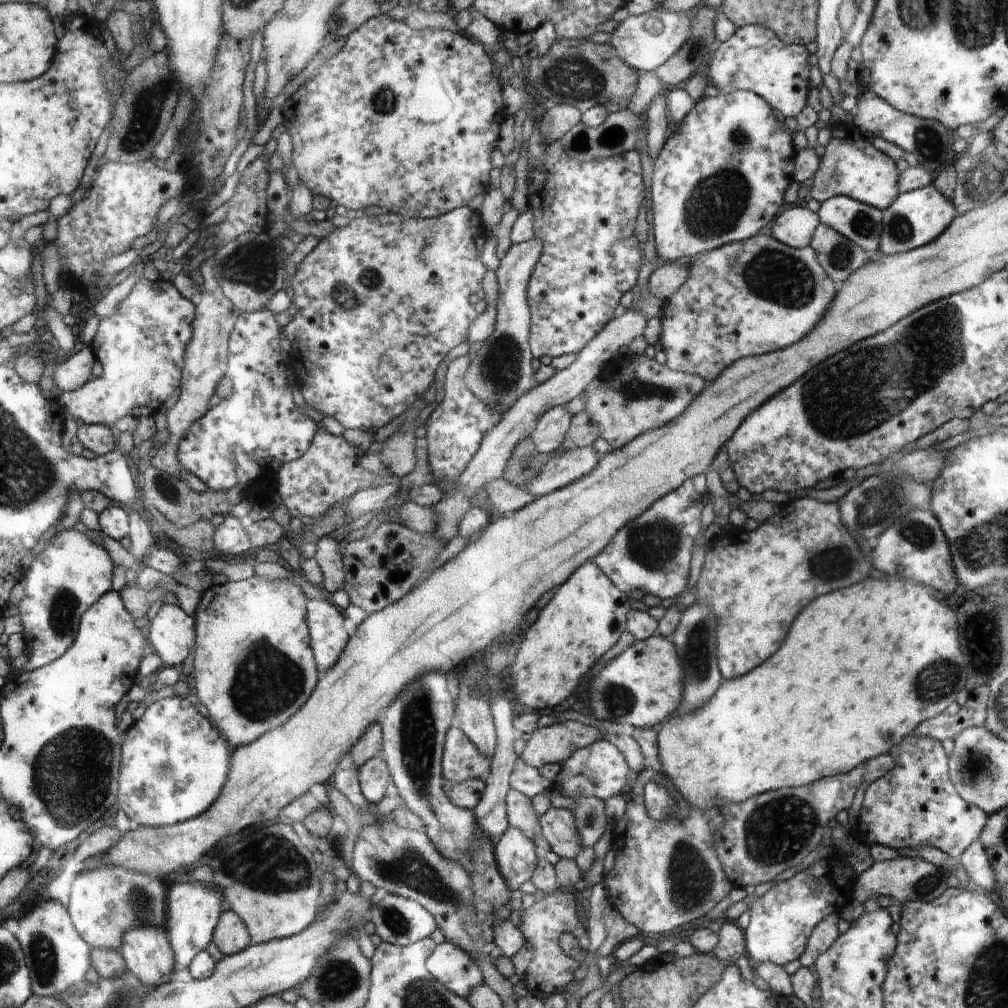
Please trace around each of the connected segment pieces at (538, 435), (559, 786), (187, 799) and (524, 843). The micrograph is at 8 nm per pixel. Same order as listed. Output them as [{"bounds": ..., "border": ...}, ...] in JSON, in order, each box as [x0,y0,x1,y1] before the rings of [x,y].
[{"bounds":[529,405,572,453],"border":[[[562,405],[551,408],[539,418],[529,437],[539,453],[549,453],[559,448],[566,437],[572,417]]]},{"bounds":[552,739,630,802],"border":[[[600,739],[593,742],[592,745],[578,749],[569,757],[568,761],[562,764],[558,780],[554,783],[552,790],[574,799],[582,796],[596,797],[606,802],[609,798],[618,795],[628,780],[630,768],[626,766],[626,761],[614,743]]]},{"bounds":[118,697,230,824],"border":[[[169,697],[166,700],[148,700],[148,710],[140,722],[132,724],[126,732],[125,744],[122,746],[121,781],[118,783],[118,806],[136,820],[136,824],[176,824],[188,818],[194,818],[208,810],[218,798],[230,764],[230,746],[220,738],[214,722],[188,702],[186,698]]]},{"bounds":[495,827,537,890],"border":[[[508,827],[495,843],[497,866],[508,885],[514,890],[526,886],[537,865],[534,843],[516,827]]]}]

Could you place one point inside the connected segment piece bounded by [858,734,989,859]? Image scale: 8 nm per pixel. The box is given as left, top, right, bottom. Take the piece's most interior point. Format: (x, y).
(915, 804)

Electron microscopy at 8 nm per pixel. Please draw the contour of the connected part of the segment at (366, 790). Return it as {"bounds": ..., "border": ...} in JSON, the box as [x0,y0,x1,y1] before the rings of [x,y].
{"bounds":[359,755,391,805],"border":[[[381,755],[375,756],[360,767],[359,787],[369,803],[376,805],[386,795],[391,774]]]}

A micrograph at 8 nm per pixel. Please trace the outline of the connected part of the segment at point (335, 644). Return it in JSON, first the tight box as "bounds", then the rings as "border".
{"bounds":[308,600,348,670],"border":[[[308,600],[310,614],[310,638],[314,638],[314,654],[318,654],[318,670],[328,670],[342,654],[348,634],[342,626],[344,618],[340,608],[336,610],[328,602]]]}

